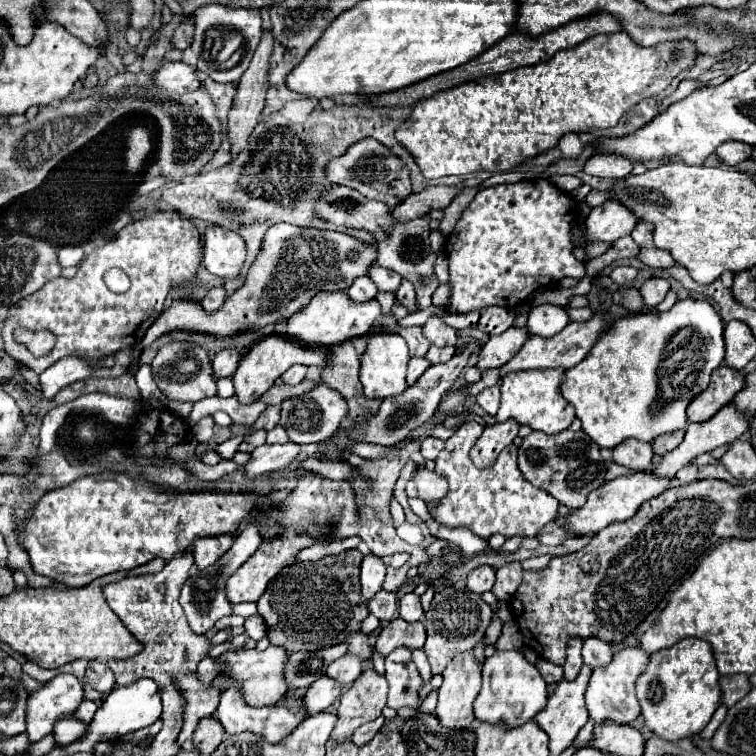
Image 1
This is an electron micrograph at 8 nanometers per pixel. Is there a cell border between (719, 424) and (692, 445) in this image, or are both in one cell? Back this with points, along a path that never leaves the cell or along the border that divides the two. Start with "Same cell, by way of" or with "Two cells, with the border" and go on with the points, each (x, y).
Same cell, by way of (706, 429)

